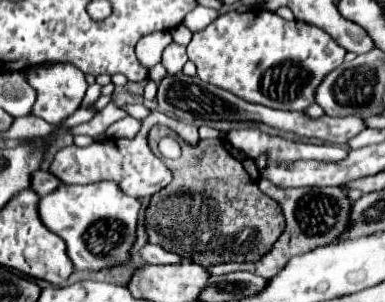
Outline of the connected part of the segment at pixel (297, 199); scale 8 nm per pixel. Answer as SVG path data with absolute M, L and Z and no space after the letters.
M260 178L260 190L264 194L268 194L270 198L274 198L282 206L282 212L286 216L286 228L284 228L284 234L278 238L278 244L274 244L274 248L254 264L220 264L220 266L210 266L208 272L212 272L212 274L230 274L234 270L246 270L246 272L254 272L258 276L272 278L288 264L288 260L292 256L306 254L306 252L316 250L320 246L334 244L334 240L338 242L346 234L346 230L350 228L352 200L338 186L326 186L326 188L314 188L314 186L278 188L278 186L270 184L270 180Z

